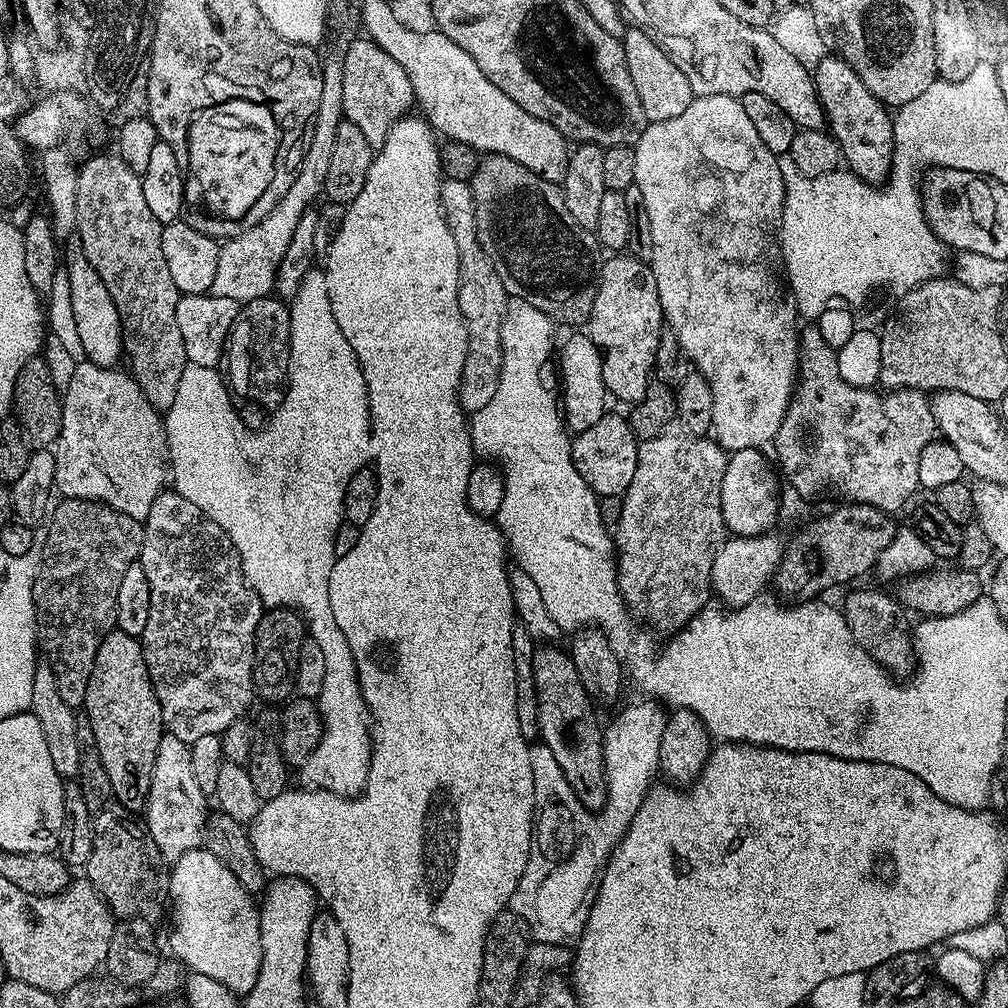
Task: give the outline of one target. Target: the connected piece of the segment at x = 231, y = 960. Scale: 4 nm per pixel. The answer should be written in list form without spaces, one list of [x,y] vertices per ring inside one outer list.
[[[201,846],[193,850],[192,855],[188,855],[180,862],[180,867],[176,869],[175,880],[173,881],[173,895],[176,896],[176,936],[173,936],[173,943],[176,948],[175,959],[179,960],[185,969],[197,972],[198,974],[206,974],[209,978],[214,978],[214,982],[222,982],[222,986],[226,986],[231,992],[236,993],[240,998],[247,996],[250,990],[254,990],[254,982],[258,982],[258,974],[260,973],[260,963],[262,962],[262,946],[260,945],[260,909],[253,893],[248,892],[242,886],[242,882],[238,880],[226,868],[222,866],[222,862],[218,862],[218,858],[207,847]]]

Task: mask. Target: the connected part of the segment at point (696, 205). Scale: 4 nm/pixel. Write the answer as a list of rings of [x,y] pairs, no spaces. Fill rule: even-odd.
[[[710,94],[709,96],[696,96],[690,102],[690,106],[686,106],[686,110],[682,110],[682,114],[678,114],[678,118],[670,118],[669,120],[657,120],[649,123],[640,136],[640,141],[634,145],[636,157],[634,158],[634,174],[636,175],[636,185],[642,193],[643,205],[646,206],[646,214],[650,214],[650,231],[654,238],[654,246],[650,257],[650,267],[654,274],[654,282],[658,282],[658,298],[662,302],[662,310],[664,311],[664,322],[666,327],[677,336],[677,344],[687,359],[687,362],[695,371],[701,372],[704,376],[710,376],[708,372],[722,372],[724,368],[724,382],[740,382],[740,398],[744,398],[744,414],[786,414],[788,404],[792,400],[792,389],[796,387],[796,377],[798,375],[798,365],[800,363],[800,332],[796,328],[796,319],[798,313],[796,310],[795,299],[790,298],[786,291],[785,281],[782,279],[778,268],[728,268],[728,264],[724,264],[724,260],[720,262],[720,268],[712,268],[712,264],[716,264],[716,260],[712,260],[712,204],[784,204],[785,184],[782,178],[779,157],[775,156],[772,151],[762,146],[762,138],[758,138],[758,130],[754,130],[754,125],[750,123],[750,117],[746,114],[746,110],[742,110],[739,99],[726,94]]]

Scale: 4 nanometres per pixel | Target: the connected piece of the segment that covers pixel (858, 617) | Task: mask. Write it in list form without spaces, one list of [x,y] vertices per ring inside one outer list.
[[[860,588],[857,592],[850,593],[842,603],[844,621],[848,624],[848,631],[851,632],[856,647],[862,649],[867,656],[873,656],[881,668],[892,674],[911,673],[914,668],[914,636],[910,624],[908,628],[909,617],[905,609],[893,597],[892,600],[884,592]]]

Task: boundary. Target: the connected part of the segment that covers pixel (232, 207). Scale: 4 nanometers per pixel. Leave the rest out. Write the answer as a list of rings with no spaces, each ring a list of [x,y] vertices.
[[[223,100],[209,108],[203,108],[192,117],[188,126],[188,150],[186,153],[186,172],[190,184],[196,187],[203,207],[213,215],[235,222],[249,213],[258,202],[258,198],[270,186],[272,176],[276,172],[278,148],[272,144],[263,144],[260,140],[272,140],[278,136],[275,115],[269,105],[259,100]]]

